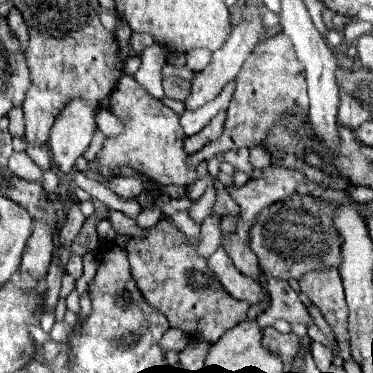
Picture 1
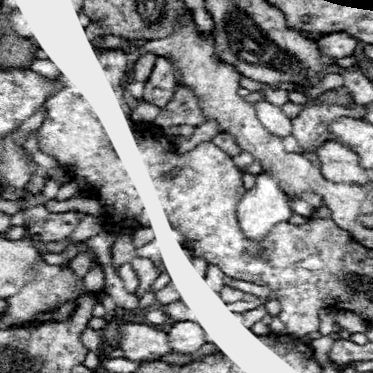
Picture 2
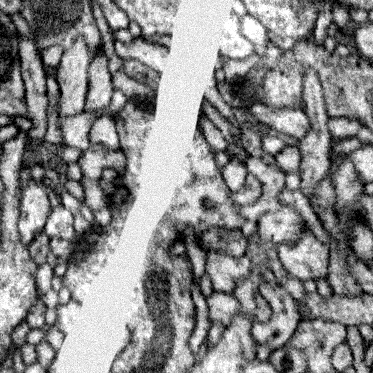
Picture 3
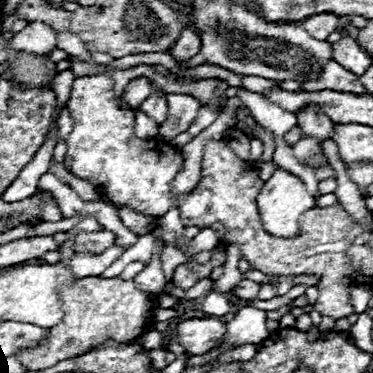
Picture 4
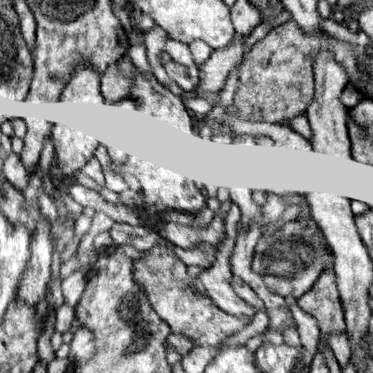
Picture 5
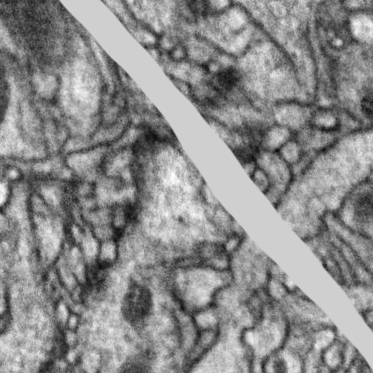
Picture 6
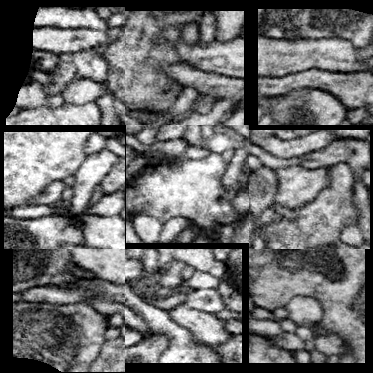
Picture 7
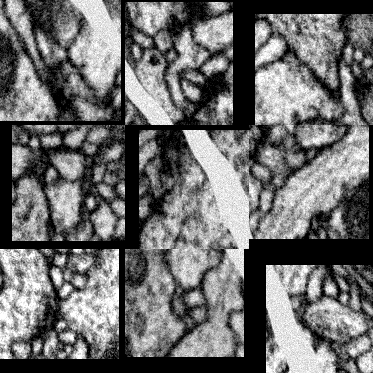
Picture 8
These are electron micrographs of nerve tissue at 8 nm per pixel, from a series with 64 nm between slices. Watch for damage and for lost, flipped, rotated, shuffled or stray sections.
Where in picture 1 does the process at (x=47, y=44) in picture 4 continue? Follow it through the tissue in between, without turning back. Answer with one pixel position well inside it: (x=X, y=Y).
(x=372, y=56)

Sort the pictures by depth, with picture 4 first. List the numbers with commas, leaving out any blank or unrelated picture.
4, 2, 8, 6, 3, 7, 5, 1

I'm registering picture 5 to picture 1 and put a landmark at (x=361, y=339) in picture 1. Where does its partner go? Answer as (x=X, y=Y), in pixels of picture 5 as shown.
(x=357, y=358)

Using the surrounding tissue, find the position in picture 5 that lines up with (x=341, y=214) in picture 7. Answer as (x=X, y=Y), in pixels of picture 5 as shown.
(x=206, y=329)

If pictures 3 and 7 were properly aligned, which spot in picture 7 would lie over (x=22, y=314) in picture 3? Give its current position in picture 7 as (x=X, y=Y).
(x=290, y=354)

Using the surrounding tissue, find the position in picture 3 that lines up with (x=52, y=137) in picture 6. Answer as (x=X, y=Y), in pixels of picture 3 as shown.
(x=53, y=100)

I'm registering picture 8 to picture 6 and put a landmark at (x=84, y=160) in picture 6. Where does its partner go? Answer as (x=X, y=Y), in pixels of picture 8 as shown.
(x=106, y=136)

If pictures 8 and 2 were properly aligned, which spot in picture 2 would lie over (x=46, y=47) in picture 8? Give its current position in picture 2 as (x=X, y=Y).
(x=0, y=315)

